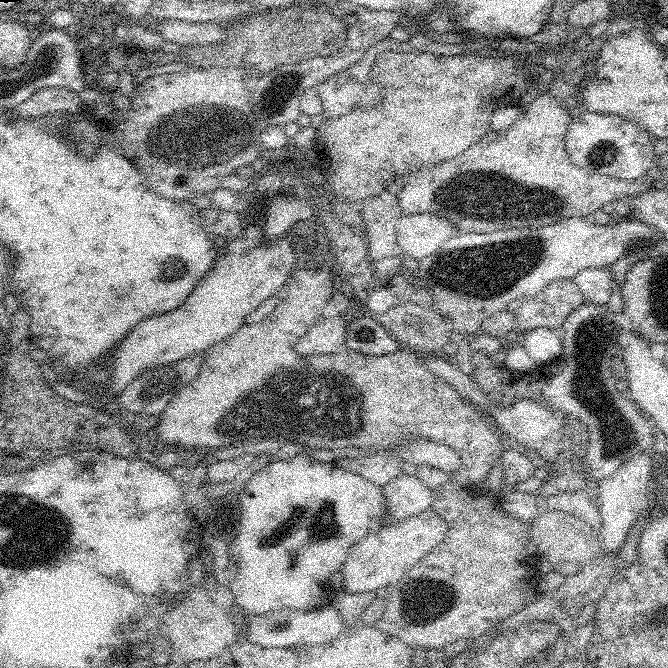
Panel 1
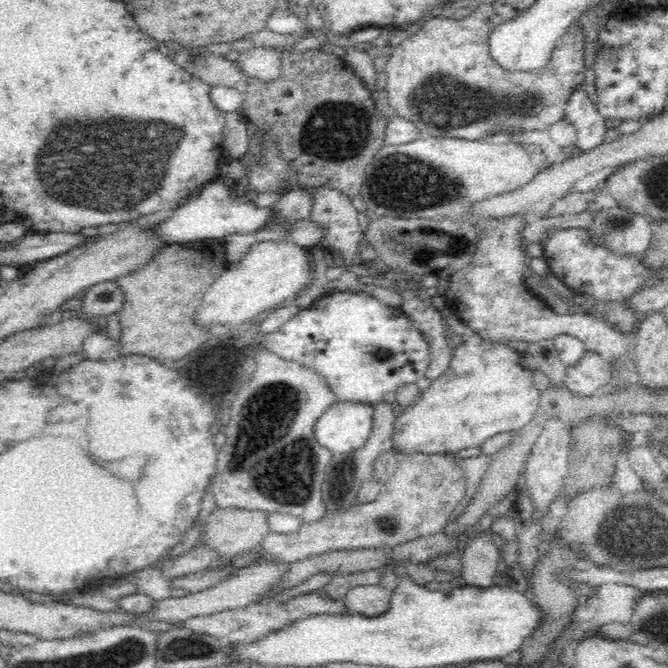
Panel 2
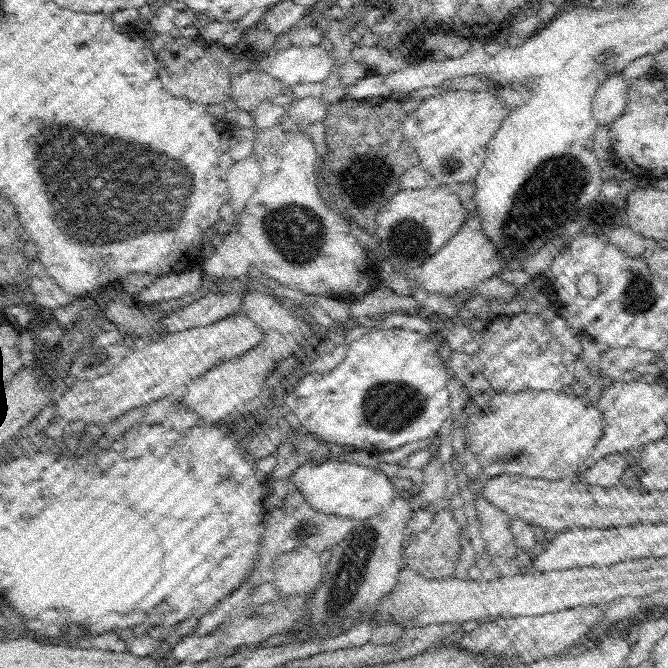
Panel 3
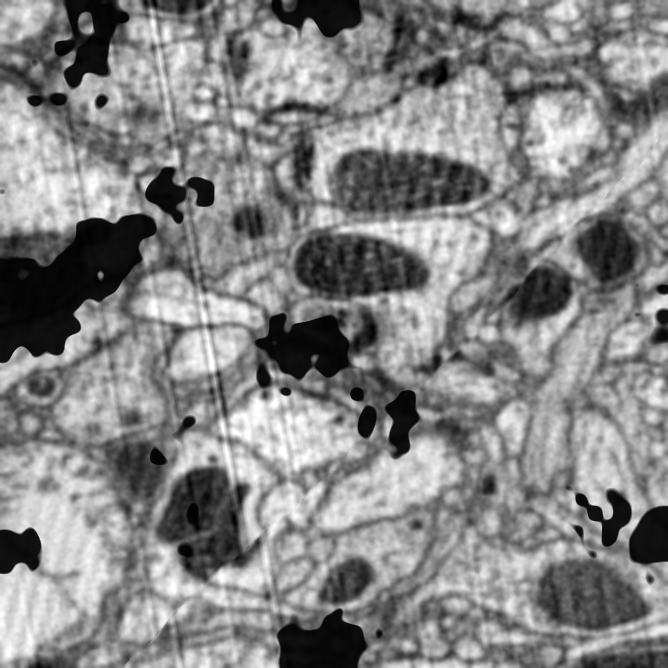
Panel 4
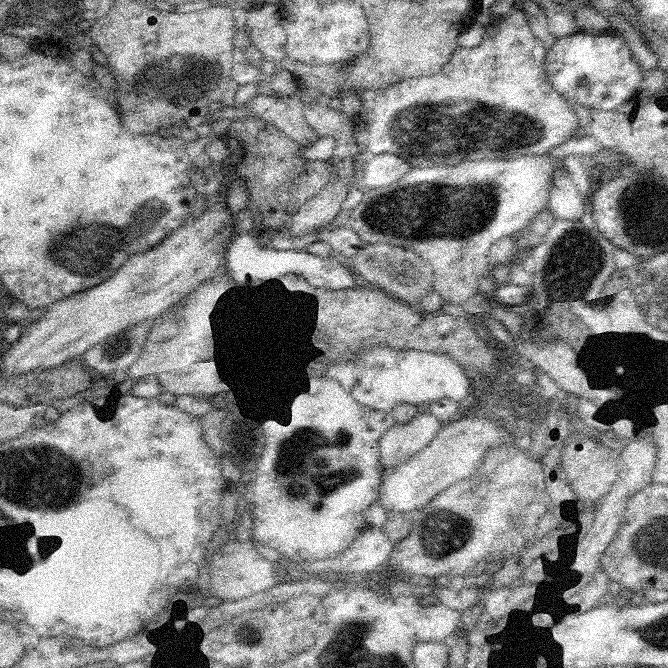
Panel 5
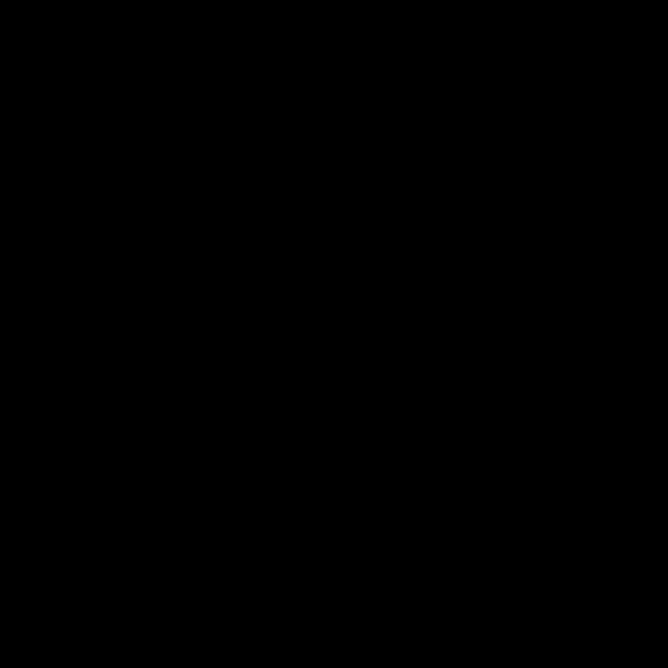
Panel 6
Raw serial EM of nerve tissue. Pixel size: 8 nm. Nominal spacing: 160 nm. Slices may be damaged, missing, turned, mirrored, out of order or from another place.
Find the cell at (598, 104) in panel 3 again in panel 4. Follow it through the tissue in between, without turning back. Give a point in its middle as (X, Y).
(505, 220)

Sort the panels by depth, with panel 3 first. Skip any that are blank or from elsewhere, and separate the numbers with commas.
3, 2, 4, 5, 1

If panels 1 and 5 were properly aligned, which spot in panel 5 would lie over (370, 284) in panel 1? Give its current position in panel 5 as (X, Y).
(347, 219)

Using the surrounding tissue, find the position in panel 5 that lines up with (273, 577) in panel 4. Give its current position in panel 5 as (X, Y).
(360, 546)

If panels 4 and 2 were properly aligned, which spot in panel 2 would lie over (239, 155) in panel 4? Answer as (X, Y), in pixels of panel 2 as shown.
(324, 66)

